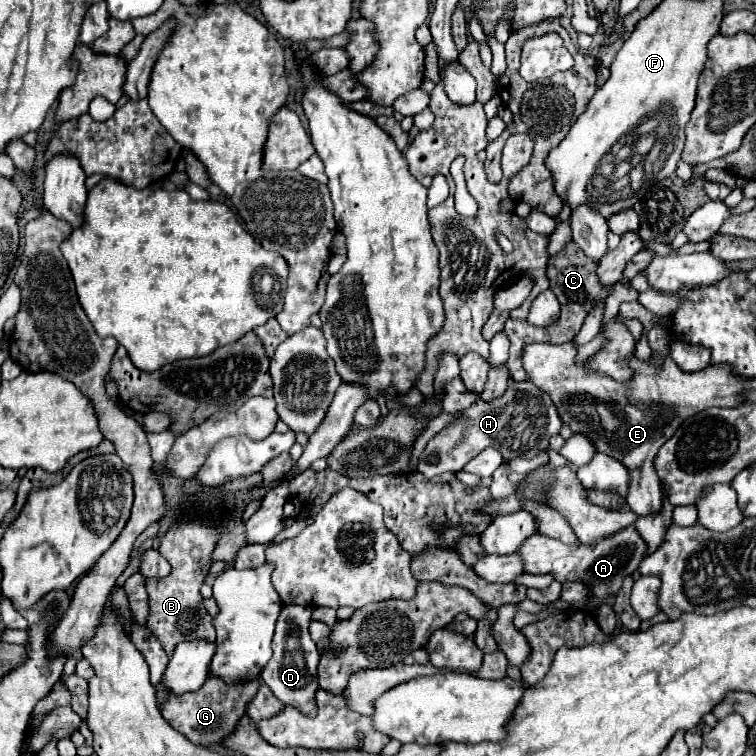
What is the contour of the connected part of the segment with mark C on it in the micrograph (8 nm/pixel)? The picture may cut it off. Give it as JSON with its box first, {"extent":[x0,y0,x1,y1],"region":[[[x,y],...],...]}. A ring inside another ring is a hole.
{"extent":[504,240,612,382],"region":[[[570,240],[558,254],[550,256],[548,260],[548,266],[546,266],[546,276],[550,280],[550,290],[558,296],[560,304],[562,304],[562,314],[560,318],[550,326],[550,328],[528,328],[526,320],[508,320],[506,322],[506,328],[504,332],[508,334],[510,338],[510,358],[508,358],[508,370],[510,370],[510,376],[512,380],[520,382],[520,380],[526,380],[524,376],[524,368],[520,364],[520,348],[528,342],[528,340],[540,340],[540,342],[550,342],[550,344],[564,344],[564,342],[570,342],[582,328],[582,322],[584,318],[588,316],[588,312],[592,310],[592,306],[598,302],[598,300],[604,300],[608,296],[608,292],[612,288],[606,288],[598,282],[598,276],[596,276],[596,266],[598,264],[592,264],[592,260],[588,260],[580,248]]]}

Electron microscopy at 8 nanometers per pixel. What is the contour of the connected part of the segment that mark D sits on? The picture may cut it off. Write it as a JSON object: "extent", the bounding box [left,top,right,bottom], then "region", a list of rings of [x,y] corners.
{"extent":[262,606,320,714],"region":[[[282,606],[282,612],[276,622],[276,634],[272,640],[274,656],[266,664],[262,672],[262,682],[270,686],[276,698],[280,698],[284,704],[298,708],[300,712],[312,712],[316,714],[316,702],[314,694],[318,688],[318,662],[320,654],[316,652],[316,644],[312,642],[308,634],[308,624],[310,624],[310,614],[312,608],[308,606]]]}

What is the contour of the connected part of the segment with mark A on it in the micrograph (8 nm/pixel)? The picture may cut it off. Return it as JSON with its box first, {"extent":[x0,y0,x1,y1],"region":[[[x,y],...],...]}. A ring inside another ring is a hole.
{"extent":[516,526,646,598],"region":[[[628,526],[620,532],[616,532],[614,536],[598,540],[598,544],[594,548],[588,548],[586,544],[582,544],[578,548],[568,546],[560,540],[548,538],[538,532],[520,544],[516,554],[522,558],[526,574],[552,574],[558,582],[580,580],[592,590],[592,596],[602,598],[606,594],[612,594],[612,596],[618,594],[624,576],[638,570],[638,566],[644,558],[644,550],[646,550],[644,540],[638,536],[634,526]]]}

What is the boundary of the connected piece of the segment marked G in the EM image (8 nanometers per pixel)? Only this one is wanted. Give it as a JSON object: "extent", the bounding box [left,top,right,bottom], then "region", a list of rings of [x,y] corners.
{"extent":[162,680,258,746],"region":[[[206,680],[206,684],[198,692],[184,692],[182,696],[170,694],[168,702],[162,706],[162,716],[190,742],[204,746],[216,744],[216,740],[220,740],[224,732],[232,732],[232,728],[236,728],[236,720],[240,720],[240,716],[244,714],[244,708],[256,694],[258,686],[258,680],[254,680],[252,684],[236,684],[236,688],[228,688],[228,684],[220,684],[218,680]]]}

